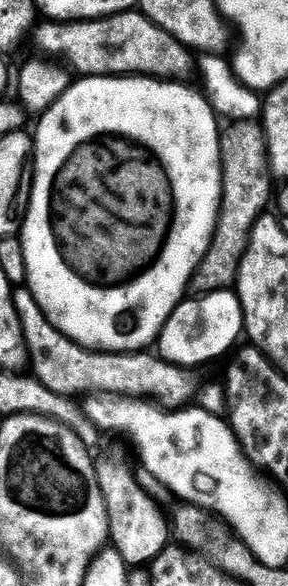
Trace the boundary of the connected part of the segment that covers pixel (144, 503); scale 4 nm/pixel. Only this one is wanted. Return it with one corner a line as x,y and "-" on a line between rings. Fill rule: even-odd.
115,462
100,465
97,470
99,486
103,489
107,505
107,519
111,525
110,545
127,561
128,567
143,568
154,562
162,550
167,549
173,535
168,521
155,511
155,506
139,491
139,482
123,466

